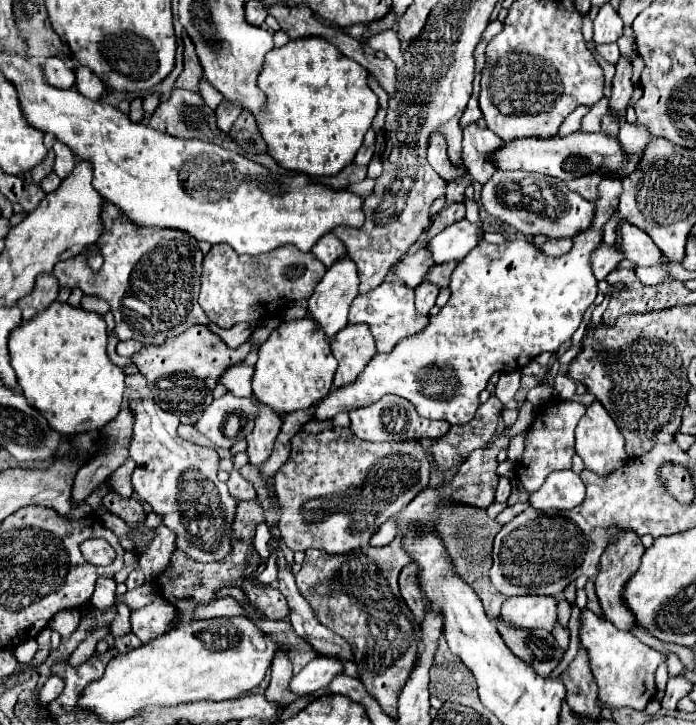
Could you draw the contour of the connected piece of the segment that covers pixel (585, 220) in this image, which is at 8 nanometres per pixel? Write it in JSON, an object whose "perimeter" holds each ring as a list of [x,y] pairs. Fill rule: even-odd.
{"perimeter":[[[497,171],[483,185],[481,203],[487,213],[515,227],[523,235],[545,235],[545,237],[575,237],[577,233],[589,229],[595,213],[595,205],[585,201],[577,193],[569,191],[565,181],[525,171],[513,171],[513,173]]]}

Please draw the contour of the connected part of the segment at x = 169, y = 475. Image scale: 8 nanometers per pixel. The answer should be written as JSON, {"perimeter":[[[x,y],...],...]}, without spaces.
{"perimeter":[[[141,373],[129,375],[127,377],[127,391],[125,399],[129,401],[129,407],[135,413],[135,423],[133,427],[133,440],[130,443],[129,456],[135,461],[136,467],[131,475],[131,483],[135,493],[139,495],[141,501],[149,503],[153,513],[157,513],[163,519],[163,525],[171,529],[177,539],[175,547],[187,553],[189,559],[199,561],[199,563],[209,563],[209,561],[223,561],[231,553],[231,541],[233,541],[233,521],[237,513],[237,501],[229,495],[227,485],[217,479],[217,465],[219,465],[219,455],[215,449],[209,447],[199,447],[193,445],[177,435],[179,427],[179,417],[163,411],[157,401],[153,399],[151,389],[147,387],[147,381]]]}

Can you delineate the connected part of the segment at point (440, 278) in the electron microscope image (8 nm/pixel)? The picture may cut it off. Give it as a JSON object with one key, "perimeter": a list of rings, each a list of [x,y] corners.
{"perimeter":[[[457,263],[433,265],[433,267],[429,269],[429,273],[425,275],[425,281],[431,281],[431,283],[435,283],[435,285],[441,285],[441,289],[447,287],[447,285],[449,285],[449,277],[451,277],[455,265],[457,265]]]}

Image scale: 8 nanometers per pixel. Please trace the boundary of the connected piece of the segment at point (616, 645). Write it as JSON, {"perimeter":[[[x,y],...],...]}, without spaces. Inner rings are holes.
{"perimeter":[[[583,609],[579,641],[589,655],[591,673],[599,689],[599,699],[611,707],[645,709],[645,705],[655,695],[655,669],[665,661],[665,655],[641,643],[633,633],[619,631],[607,619],[597,617],[589,609]]]}

